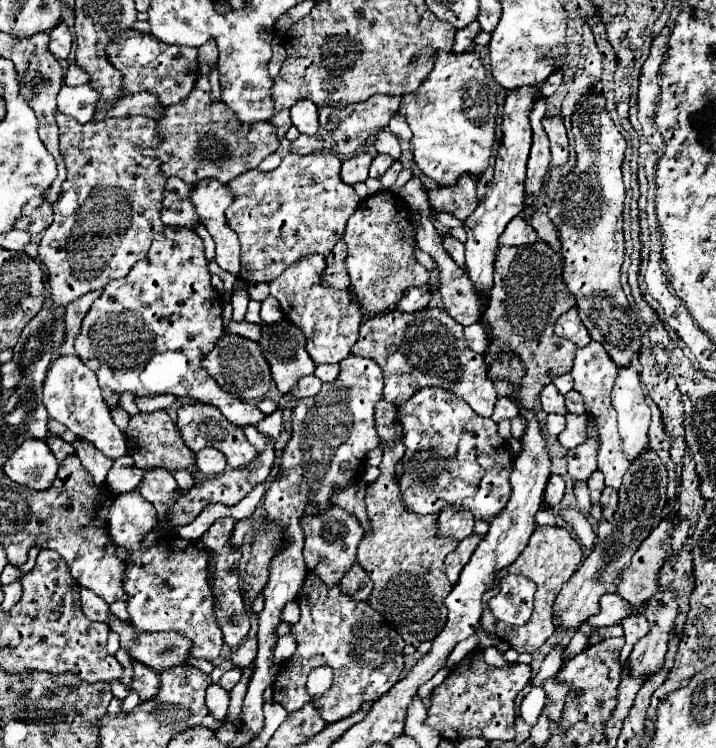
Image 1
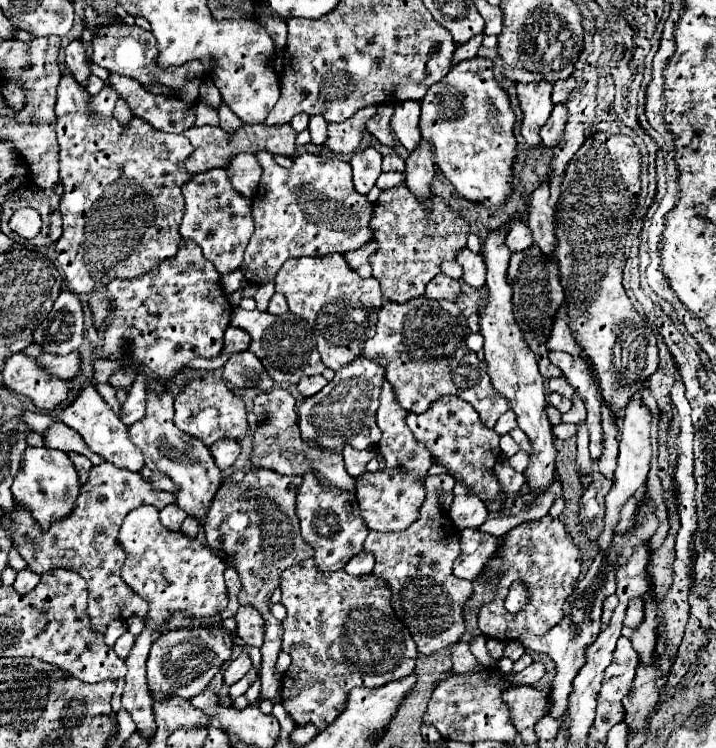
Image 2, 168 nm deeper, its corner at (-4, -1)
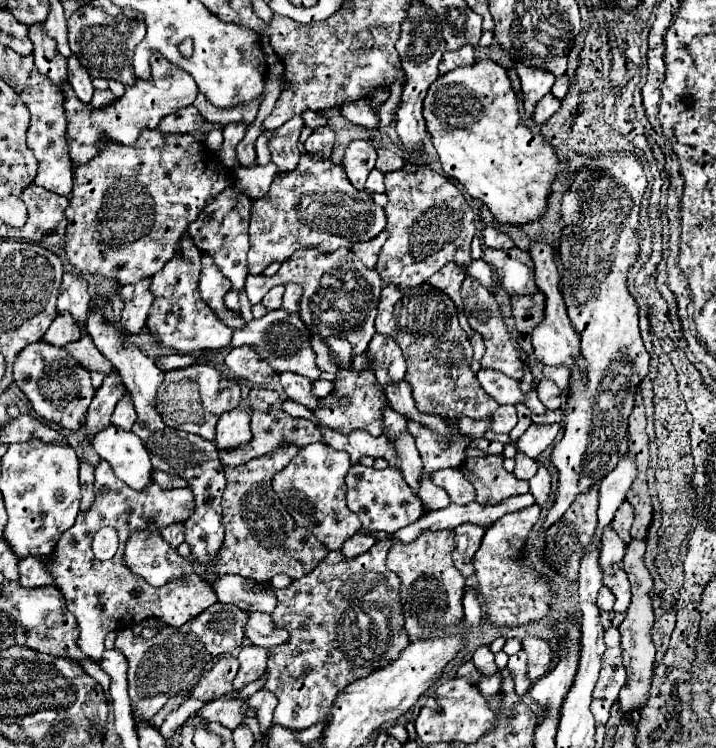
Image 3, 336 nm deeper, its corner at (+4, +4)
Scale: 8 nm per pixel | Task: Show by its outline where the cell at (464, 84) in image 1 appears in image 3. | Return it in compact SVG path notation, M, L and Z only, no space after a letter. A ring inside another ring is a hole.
M482 60L474 66L456 68L454 72L440 76L426 94L424 118L444 172L456 178L472 198L482 200L500 224L518 228L540 220L546 214L548 196L552 194L550 186L562 174L558 166L560 158L542 134L530 132L520 120L516 92L512 90L506 68L492 60Z

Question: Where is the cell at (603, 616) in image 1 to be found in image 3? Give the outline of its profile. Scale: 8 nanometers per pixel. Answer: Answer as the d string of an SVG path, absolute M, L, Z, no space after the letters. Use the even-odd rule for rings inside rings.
M602 586L600 592L598 592L598 600L596 600L596 604L598 604L600 610L608 610L608 612L610 612L612 606L614 606L614 594Z

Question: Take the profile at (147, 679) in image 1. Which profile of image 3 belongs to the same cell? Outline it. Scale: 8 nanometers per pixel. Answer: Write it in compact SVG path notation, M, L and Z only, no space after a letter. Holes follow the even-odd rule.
M224 696L210 704L204 704L198 714L208 722L222 722L222 726L234 730L242 724L242 706L248 702L244 696Z

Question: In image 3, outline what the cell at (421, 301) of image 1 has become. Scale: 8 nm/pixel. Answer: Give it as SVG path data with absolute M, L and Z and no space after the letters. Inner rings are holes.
M446 264L446 268L442 268L440 272L436 272L434 276L430 276L430 284L438 290L442 290L444 294L448 294L456 308L458 308L458 319L463 330L467 333L468 337L471 337L473 330L466 322L466 316L464 316L464 304L462 304L462 298L460 298L460 286L462 286L462 280L466 278L466 272L458 266L458 264Z

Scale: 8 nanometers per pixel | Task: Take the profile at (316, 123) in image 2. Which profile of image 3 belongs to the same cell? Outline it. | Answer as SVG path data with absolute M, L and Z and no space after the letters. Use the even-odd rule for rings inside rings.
M330 126L316 128L304 146L310 156L314 156L318 160L330 160L332 146L334 146L334 130Z

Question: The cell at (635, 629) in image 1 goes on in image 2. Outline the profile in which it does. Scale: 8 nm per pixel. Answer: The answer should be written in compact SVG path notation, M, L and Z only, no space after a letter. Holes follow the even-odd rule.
M638 597L638 599L630 601L630 605L628 605L624 625L626 625L626 627L640 625L640 623L642 623L642 617L644 617L644 599L640 599L640 597Z

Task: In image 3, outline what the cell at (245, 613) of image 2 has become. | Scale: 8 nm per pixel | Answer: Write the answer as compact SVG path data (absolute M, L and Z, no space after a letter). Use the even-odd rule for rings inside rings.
M250 612L248 622L246 622L246 638L254 646L262 648L274 648L280 644L286 644L288 632L284 628L278 628L272 620L270 614L262 612Z

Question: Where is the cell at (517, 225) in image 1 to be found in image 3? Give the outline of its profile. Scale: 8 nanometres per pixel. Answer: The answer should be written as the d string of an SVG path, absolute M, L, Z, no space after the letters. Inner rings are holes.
M488 224L488 226L484 228L482 240L484 240L484 244L486 244L488 248L498 248L498 250L510 250L510 248L514 248L514 242L510 240L510 236L504 234L502 230L498 230L498 228L492 226L492 224Z

